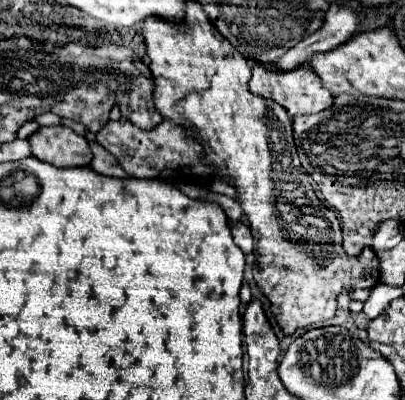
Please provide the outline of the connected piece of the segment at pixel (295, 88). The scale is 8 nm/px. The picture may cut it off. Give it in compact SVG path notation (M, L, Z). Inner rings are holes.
M257 63L253 67L253 77L249 81L249 89L255 95L267 97L277 101L279 105L283 105L291 117L295 115L311 115L311 113L319 113L327 107L331 107L333 95L329 89L321 87L321 81L317 77L317 73L313 69L295 69L295 73L271 73L271 69L267 69L267 65Z

